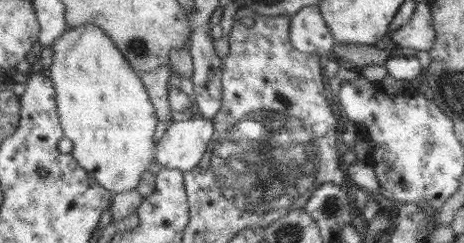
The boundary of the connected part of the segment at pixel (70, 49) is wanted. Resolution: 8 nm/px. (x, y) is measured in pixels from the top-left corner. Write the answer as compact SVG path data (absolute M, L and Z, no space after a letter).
M95 24L67 27L52 43L53 59L48 76L56 94L57 111L62 131L73 143L72 156L77 164L89 172L92 179L111 193L133 190L139 184L143 172L155 168L154 141L158 119L156 109L149 99L141 78L123 57L105 30Z

